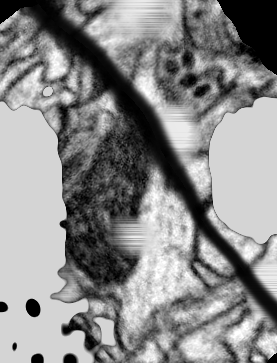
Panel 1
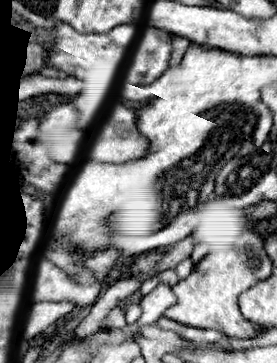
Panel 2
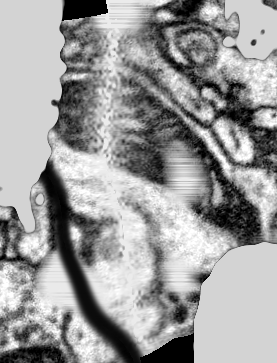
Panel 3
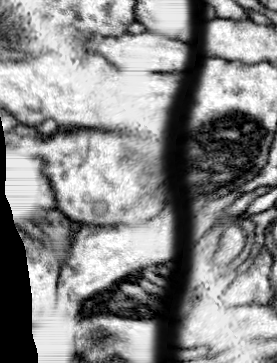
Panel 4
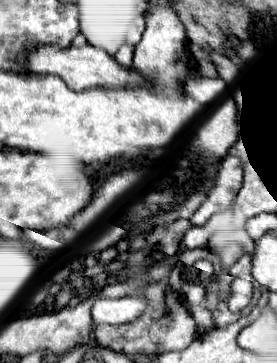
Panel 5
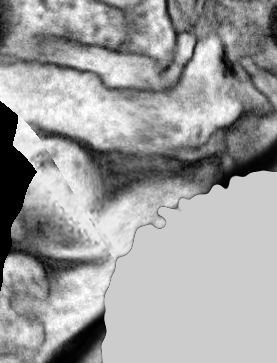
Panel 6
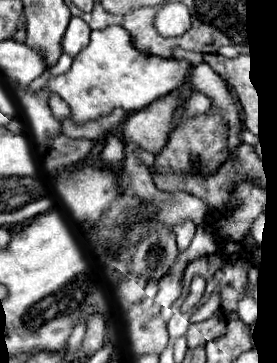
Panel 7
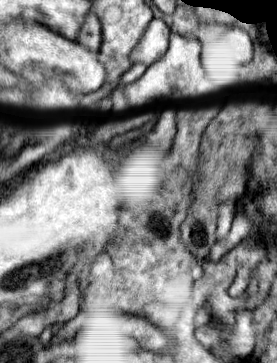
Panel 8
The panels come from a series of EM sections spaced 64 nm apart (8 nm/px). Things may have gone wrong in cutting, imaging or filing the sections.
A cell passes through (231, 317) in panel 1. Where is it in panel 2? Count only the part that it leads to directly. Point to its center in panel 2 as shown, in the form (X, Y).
(250, 4)

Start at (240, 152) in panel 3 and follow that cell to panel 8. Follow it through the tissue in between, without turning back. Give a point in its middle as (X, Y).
(102, 265)

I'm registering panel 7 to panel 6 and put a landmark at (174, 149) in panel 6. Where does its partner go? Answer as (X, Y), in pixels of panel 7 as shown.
(78, 129)

